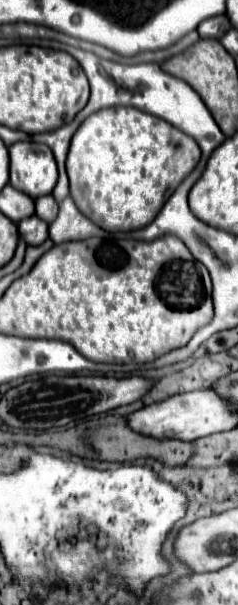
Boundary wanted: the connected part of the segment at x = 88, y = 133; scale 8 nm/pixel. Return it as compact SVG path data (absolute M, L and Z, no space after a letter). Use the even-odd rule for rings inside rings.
M111 107L89 115L77 129L67 155L67 175L71 197L79 211L105 231L135 231L155 219L165 201L173 195L179 183L199 163L201 149L193 137L185 135L171 123L143 113L135 107Z

